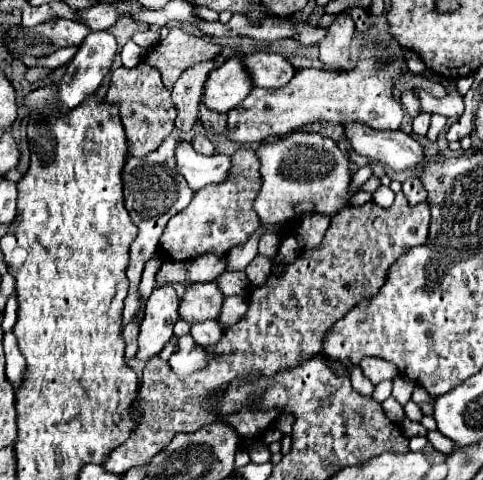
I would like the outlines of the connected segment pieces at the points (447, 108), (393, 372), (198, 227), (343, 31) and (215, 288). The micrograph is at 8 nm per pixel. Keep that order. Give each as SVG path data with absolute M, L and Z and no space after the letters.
M457 88L449 94L445 94L443 98L433 98L425 90L417 90L417 96L421 98L421 110L429 112L429 114L443 114L443 116L451 118L451 116L461 116L465 110L463 96L459 94Z
M363 358L359 366L363 370L363 376L367 380L371 380L371 384L379 384L383 380L393 380L399 374L397 366L393 366L391 362L383 360L383 358Z
M237 150L231 159L230 174L223 182L201 188L193 202L167 222L159 248L171 254L173 260L195 260L205 254L225 256L233 246L247 242L253 230L257 230L257 214L249 210L259 186L257 156L253 150Z
M337 14L335 22L329 26L329 34L319 42L319 60L325 66L341 66L341 70L351 68L351 38L355 24L349 16Z
M215 280L193 284L185 290L185 296L179 308L179 316L191 326L197 322L205 322L205 320L219 320L223 298L225 296Z

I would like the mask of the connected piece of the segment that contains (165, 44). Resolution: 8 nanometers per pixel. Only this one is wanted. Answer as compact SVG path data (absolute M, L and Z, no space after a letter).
M171 28L169 36L147 52L145 62L157 68L163 76L165 88L171 88L185 68L203 60L217 58L219 52L221 52L219 44L189 34L183 28Z

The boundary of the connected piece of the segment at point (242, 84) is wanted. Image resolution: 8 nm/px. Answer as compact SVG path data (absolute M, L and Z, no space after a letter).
M235 56L209 72L201 92L201 100L211 112L223 114L233 110L241 100L245 100L251 86L253 84L245 74L239 56Z

